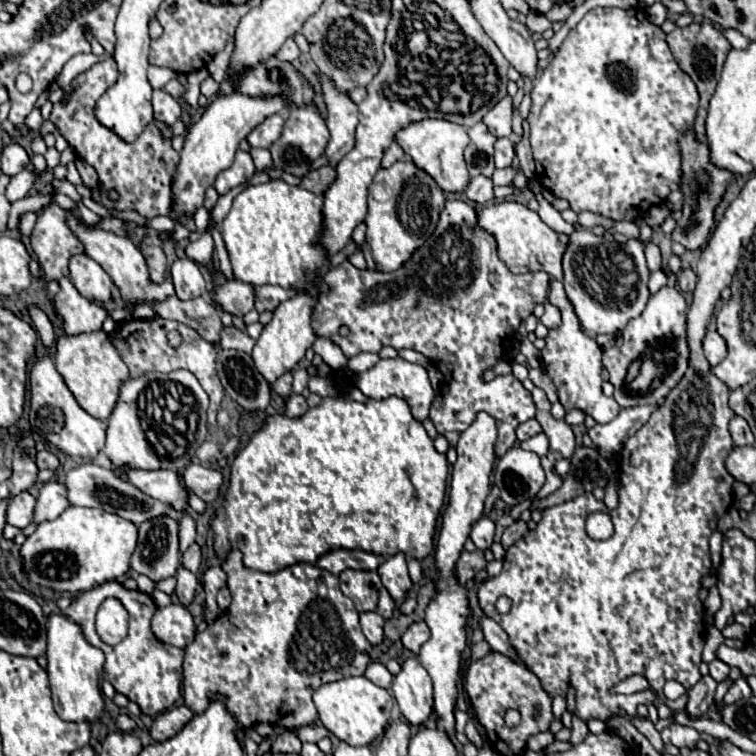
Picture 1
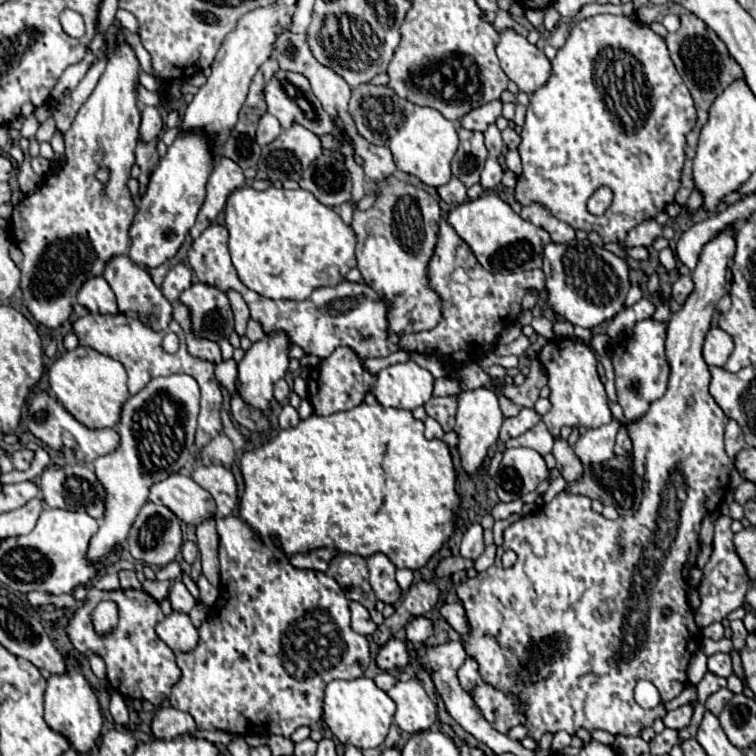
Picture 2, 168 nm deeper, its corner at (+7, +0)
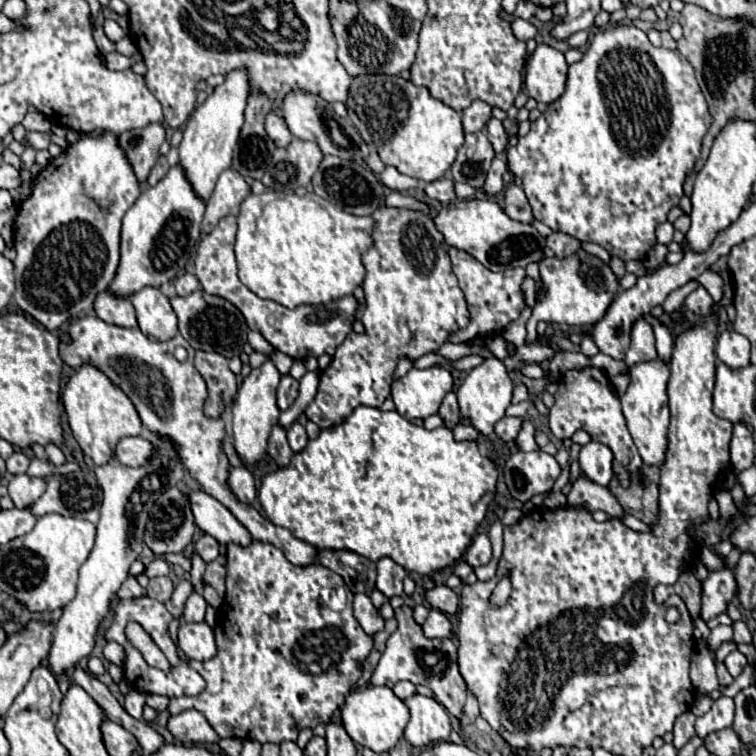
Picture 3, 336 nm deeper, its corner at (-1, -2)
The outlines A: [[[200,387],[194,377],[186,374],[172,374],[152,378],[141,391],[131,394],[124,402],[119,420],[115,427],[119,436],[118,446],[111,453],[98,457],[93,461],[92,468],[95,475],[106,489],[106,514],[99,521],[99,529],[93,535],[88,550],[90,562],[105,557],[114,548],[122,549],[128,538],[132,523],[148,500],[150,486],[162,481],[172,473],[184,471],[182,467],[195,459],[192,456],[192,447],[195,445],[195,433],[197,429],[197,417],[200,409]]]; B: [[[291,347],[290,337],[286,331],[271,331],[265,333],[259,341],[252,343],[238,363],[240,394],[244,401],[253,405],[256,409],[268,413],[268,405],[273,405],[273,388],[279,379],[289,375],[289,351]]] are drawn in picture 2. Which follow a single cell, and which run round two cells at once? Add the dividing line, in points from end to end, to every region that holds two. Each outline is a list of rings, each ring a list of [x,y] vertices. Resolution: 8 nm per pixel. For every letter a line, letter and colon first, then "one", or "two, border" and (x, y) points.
A: one
B: one

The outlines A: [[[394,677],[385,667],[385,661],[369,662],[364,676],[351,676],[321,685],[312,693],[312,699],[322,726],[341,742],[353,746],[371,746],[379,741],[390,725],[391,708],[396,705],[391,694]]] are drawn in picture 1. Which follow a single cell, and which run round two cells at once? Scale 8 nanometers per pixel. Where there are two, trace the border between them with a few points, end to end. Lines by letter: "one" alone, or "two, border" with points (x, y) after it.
A: two, border (364, 676), (378, 686), (389, 689)

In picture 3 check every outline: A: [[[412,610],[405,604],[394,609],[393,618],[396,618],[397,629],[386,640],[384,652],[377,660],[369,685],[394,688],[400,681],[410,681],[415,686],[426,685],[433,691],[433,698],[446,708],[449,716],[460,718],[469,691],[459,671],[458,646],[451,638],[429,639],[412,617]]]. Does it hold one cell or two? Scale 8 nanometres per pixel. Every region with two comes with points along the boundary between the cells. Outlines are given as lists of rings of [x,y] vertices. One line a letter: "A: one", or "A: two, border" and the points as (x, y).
A: one

